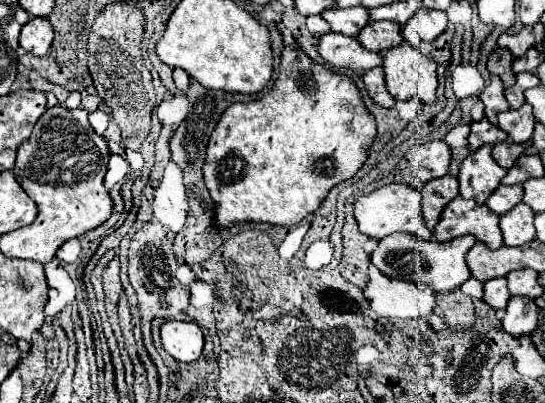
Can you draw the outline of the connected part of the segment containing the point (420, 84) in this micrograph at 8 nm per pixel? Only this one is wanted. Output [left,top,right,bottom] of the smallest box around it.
[383,43,437,103]

